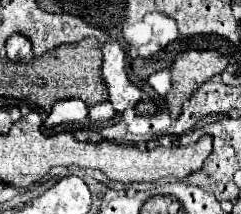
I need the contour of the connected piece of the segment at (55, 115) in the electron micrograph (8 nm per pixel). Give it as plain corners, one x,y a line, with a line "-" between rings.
69,98
69,100
59,100
53,108
51,114
45,120
47,128
55,128
61,124
77,124
87,118
89,108
85,106
83,100
79,98

